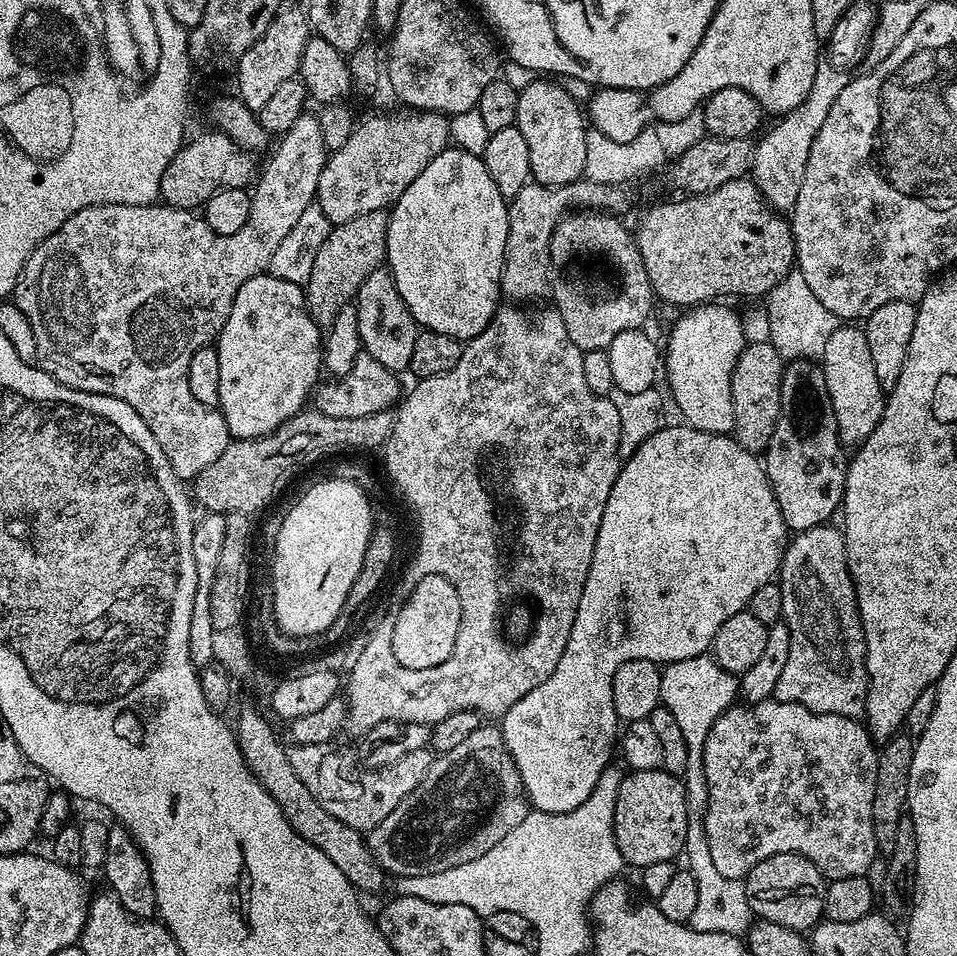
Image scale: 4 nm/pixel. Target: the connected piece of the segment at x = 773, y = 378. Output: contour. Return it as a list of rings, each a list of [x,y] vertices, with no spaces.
[[[767,339],[745,343],[742,354],[734,366],[732,375],[732,401],[734,402],[734,426],[732,432],[747,452],[762,454],[767,450],[770,438],[780,417],[780,391],[786,360]]]

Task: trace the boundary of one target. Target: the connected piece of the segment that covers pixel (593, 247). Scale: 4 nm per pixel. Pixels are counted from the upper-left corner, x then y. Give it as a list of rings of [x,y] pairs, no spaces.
[[[576,210],[561,219],[552,235],[554,279],[550,284],[551,303],[562,314],[562,322],[566,322],[570,342],[583,353],[608,349],[622,330],[643,329],[654,305],[652,283],[646,274],[646,266],[642,266],[642,254],[635,235],[620,220],[623,219],[611,212]]]

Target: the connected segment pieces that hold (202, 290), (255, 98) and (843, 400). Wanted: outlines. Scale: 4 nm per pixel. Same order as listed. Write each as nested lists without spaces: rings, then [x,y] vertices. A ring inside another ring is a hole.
[[[304,111],[298,118],[298,122],[294,122],[294,126],[290,126],[290,130],[279,137],[277,144],[280,145],[276,149],[274,149],[275,147],[271,149],[272,157],[265,164],[263,161],[254,181],[254,187],[251,189],[250,218],[246,218],[246,226],[242,226],[242,230],[236,231],[235,234],[226,234],[225,236],[214,234],[214,230],[210,230],[203,215],[186,208],[172,208],[163,202],[143,204],[142,206],[126,206],[125,204],[90,206],[78,210],[69,220],[62,222],[62,226],[58,226],[58,230],[54,230],[54,234],[50,234],[50,238],[41,242],[34,250],[34,254],[30,254],[14,293],[14,303],[18,306],[18,310],[22,310],[22,314],[26,314],[26,318],[30,318],[30,327],[34,330],[34,339],[38,342],[36,364],[40,369],[46,375],[54,377],[58,382],[62,382],[74,390],[113,396],[126,402],[126,406],[134,406],[134,410],[138,410],[138,418],[142,418],[142,422],[146,422],[146,426],[150,426],[150,434],[154,434],[154,442],[158,442],[158,446],[162,446],[162,454],[166,454],[166,458],[172,463],[176,477],[185,482],[195,480],[198,474],[202,474],[202,470],[206,470],[206,466],[210,466],[210,462],[222,458],[222,454],[230,442],[224,415],[216,408],[202,406],[202,402],[198,402],[198,398],[194,398],[194,394],[190,394],[190,382],[188,381],[190,357],[194,354],[194,350],[212,344],[219,337],[220,332],[224,329],[226,318],[234,306],[234,298],[238,294],[238,290],[242,290],[245,282],[268,272],[268,264],[274,258],[274,250],[278,250],[282,238],[286,238],[286,234],[290,234],[290,230],[294,230],[294,222],[298,222],[298,218],[302,218],[302,210],[309,208],[315,201],[318,178],[324,169],[326,149],[322,142],[322,126],[319,115],[312,113],[311,116],[311,111]],[[86,300],[92,300],[92,304],[94,304],[94,316],[96,316],[94,340],[96,338],[116,338],[118,340],[118,346],[114,346],[114,348],[118,348],[116,362],[112,362],[114,366],[110,366],[110,362],[104,362],[102,346],[100,346],[100,350],[96,350],[96,344],[82,342],[82,340],[86,340],[86,338],[82,338],[86,332],[86,318],[88,318]],[[118,364],[120,364],[120,370],[124,372],[124,376],[120,380],[116,380],[116,376],[114,376],[114,372],[120,372]]]
[[[281,11],[280,15],[274,17],[270,26],[266,26],[266,34],[262,34],[262,38],[258,38],[258,42],[254,42],[246,54],[242,54],[234,69],[238,99],[254,114],[260,113],[262,105],[274,95],[280,83],[297,79],[300,70],[302,50],[306,50],[310,25],[303,11],[288,11]]]
[[[840,324],[826,341],[820,365],[826,378],[831,406],[834,407],[841,443],[846,446],[863,443],[877,428],[886,403],[886,392],[878,382],[863,329],[856,324]]]

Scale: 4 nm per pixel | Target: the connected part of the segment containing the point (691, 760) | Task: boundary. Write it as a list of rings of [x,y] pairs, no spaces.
[[[708,654],[665,664],[660,673],[660,703],[663,708],[674,714],[674,718],[678,718],[678,727],[682,729],[682,734],[686,734],[688,768],[684,771],[682,779],[688,795],[688,829],[683,855],[688,856],[687,871],[692,872],[694,882],[698,882],[698,906],[694,906],[690,927],[695,932],[721,932],[743,937],[754,923],[754,913],[748,904],[746,890],[740,880],[726,878],[726,874],[721,874],[714,867],[714,862],[710,862],[710,842],[706,842],[704,829],[704,815],[708,809],[704,743],[714,722],[718,722],[720,715],[733,707],[737,699],[735,696],[738,696],[737,677],[722,670],[716,659]]]

